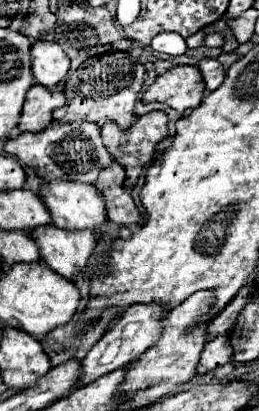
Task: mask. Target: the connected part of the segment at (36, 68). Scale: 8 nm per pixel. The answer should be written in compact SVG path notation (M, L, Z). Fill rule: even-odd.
M37 40L31 46L31 70L41 86L53 88L69 72L69 58L57 42Z

